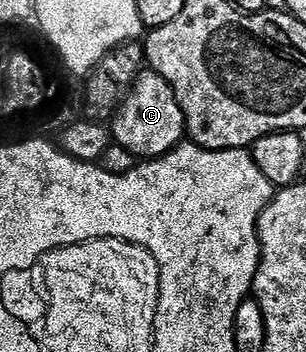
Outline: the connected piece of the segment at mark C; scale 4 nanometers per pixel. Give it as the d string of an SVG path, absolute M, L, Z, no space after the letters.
M147 70L136 75L109 127L114 143L125 146L125 150L137 158L154 158L164 156L184 143L187 123L169 82L165 82L165 78L156 72Z

